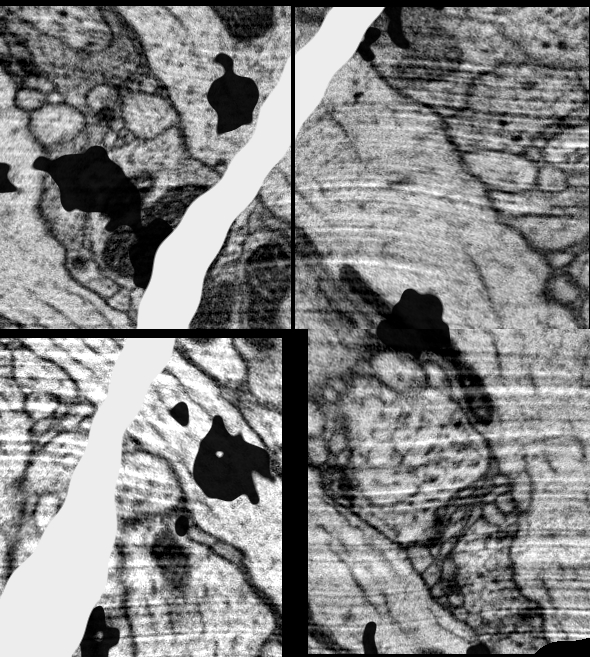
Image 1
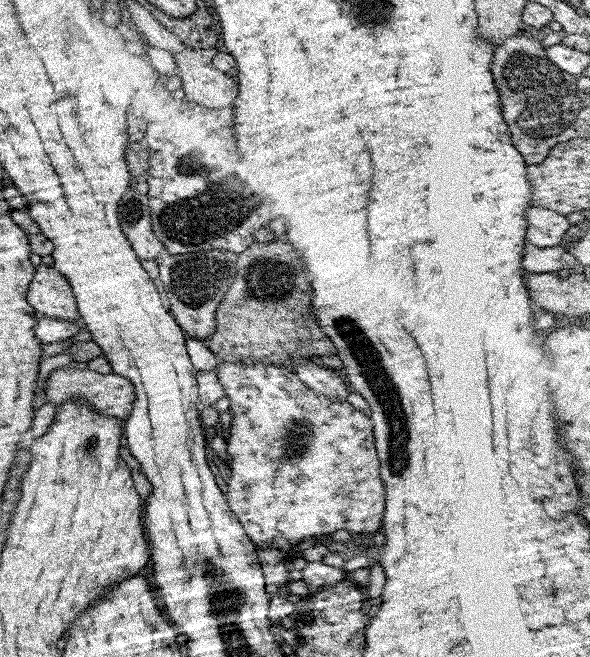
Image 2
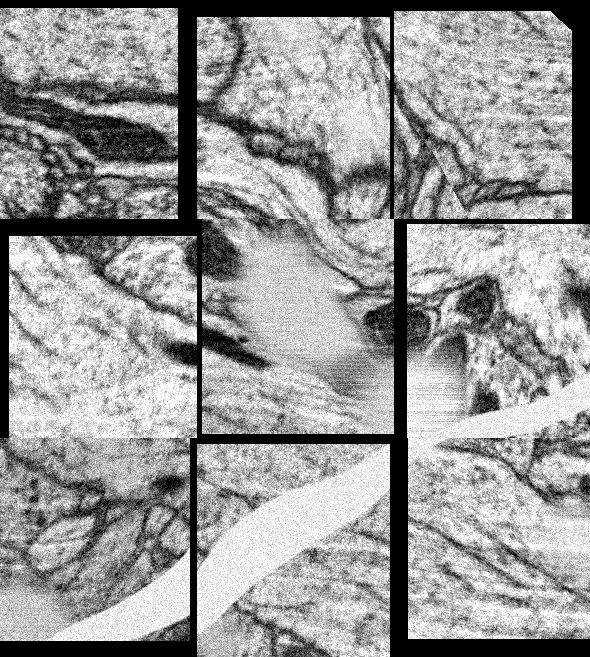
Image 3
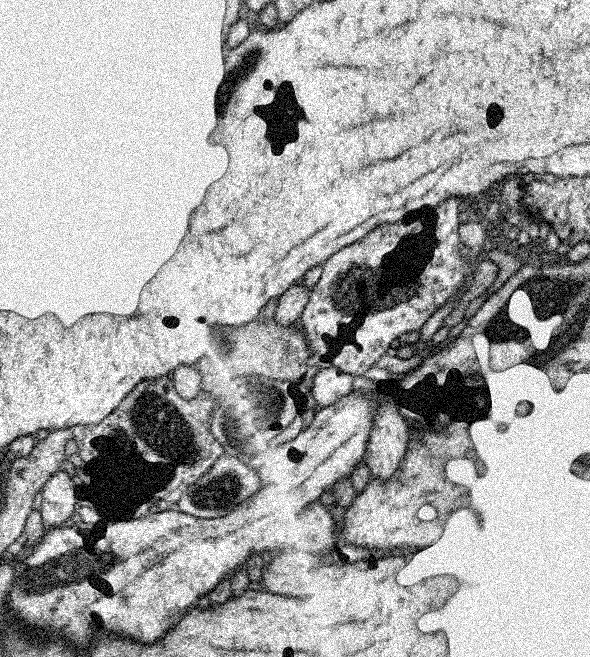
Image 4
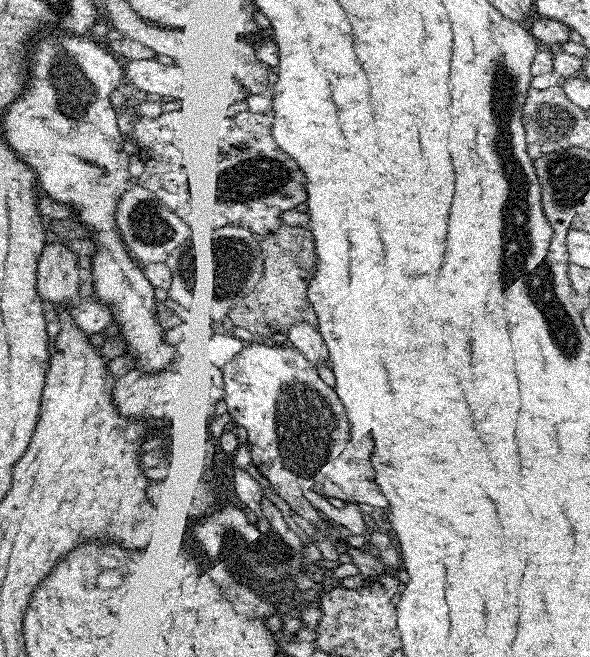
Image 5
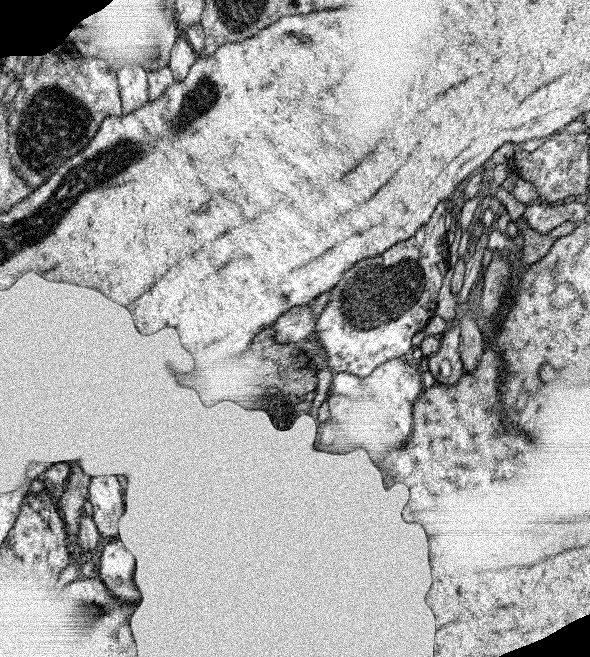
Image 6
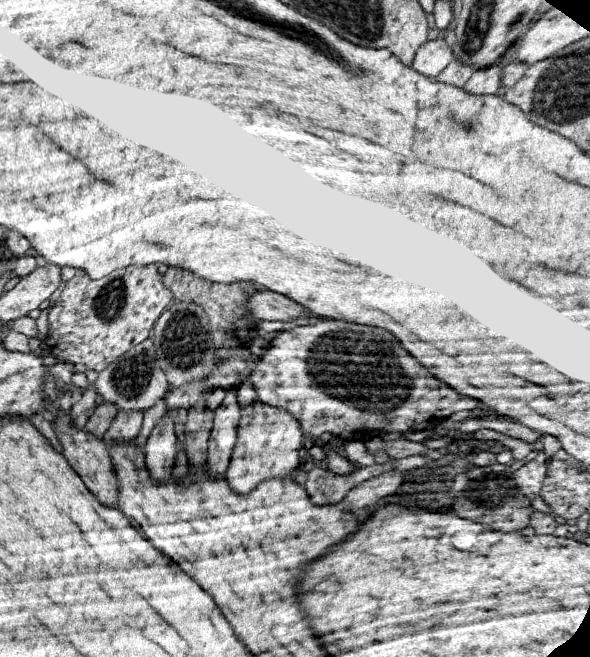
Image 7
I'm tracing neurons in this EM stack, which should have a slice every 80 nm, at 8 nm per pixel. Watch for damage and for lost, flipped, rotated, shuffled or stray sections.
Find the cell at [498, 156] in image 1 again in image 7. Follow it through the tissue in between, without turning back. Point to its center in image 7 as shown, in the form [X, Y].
[432, 58]

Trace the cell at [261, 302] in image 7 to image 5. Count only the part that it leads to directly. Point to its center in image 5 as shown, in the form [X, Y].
[304, 337]

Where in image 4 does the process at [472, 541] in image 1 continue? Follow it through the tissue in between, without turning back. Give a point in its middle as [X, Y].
[586, 209]

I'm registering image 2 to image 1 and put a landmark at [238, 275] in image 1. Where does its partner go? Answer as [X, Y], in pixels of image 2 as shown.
[233, 266]

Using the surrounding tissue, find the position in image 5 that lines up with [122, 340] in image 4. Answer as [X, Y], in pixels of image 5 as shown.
[354, 166]

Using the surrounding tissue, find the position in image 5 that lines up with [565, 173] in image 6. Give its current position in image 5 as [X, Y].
[345, 634]

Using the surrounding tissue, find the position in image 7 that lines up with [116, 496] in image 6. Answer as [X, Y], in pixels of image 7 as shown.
[34, 303]

